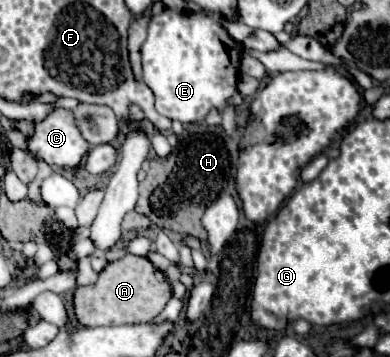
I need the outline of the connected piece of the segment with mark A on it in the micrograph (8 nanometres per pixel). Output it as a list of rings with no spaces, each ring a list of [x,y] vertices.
[[[123,256],[121,260],[109,262],[107,268],[99,274],[99,280],[93,286],[79,286],[75,292],[75,316],[83,326],[113,326],[113,324],[139,324],[139,322],[151,322],[157,318],[165,304],[171,300],[171,284],[167,276],[151,264],[149,258],[145,256]]]

